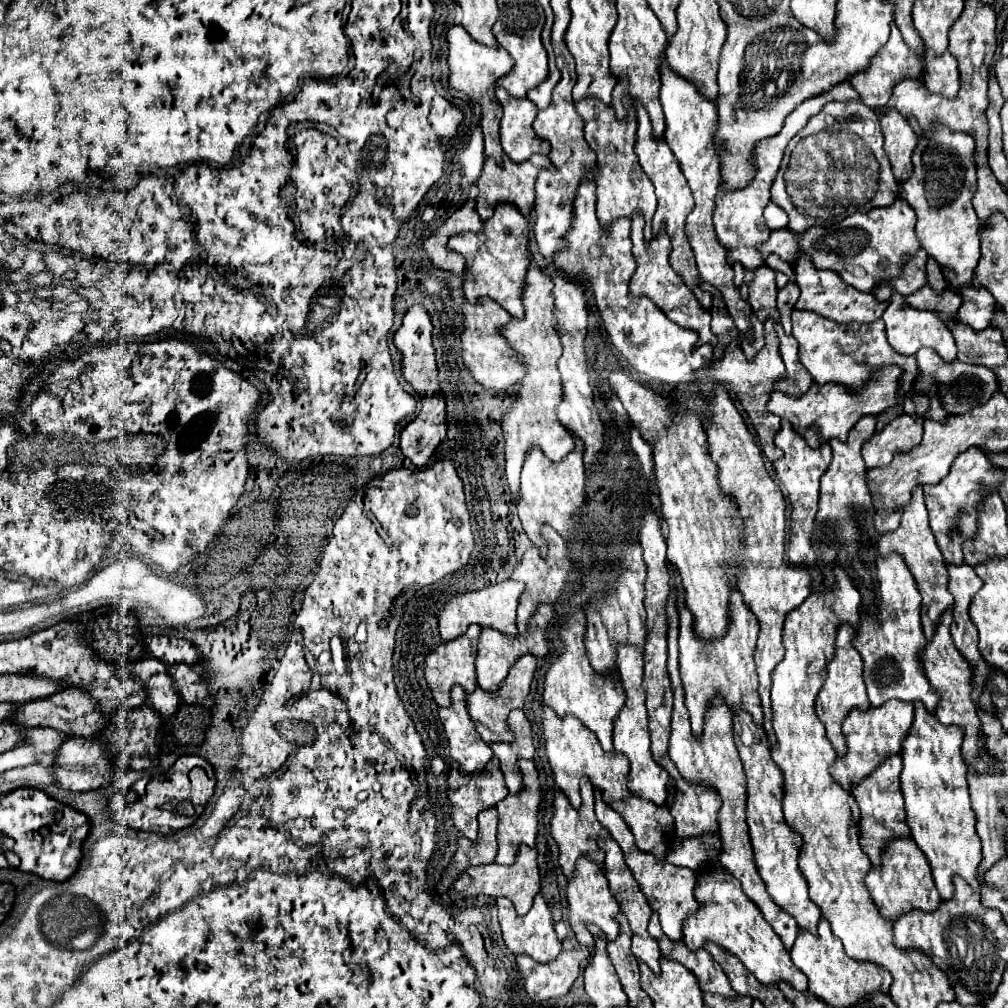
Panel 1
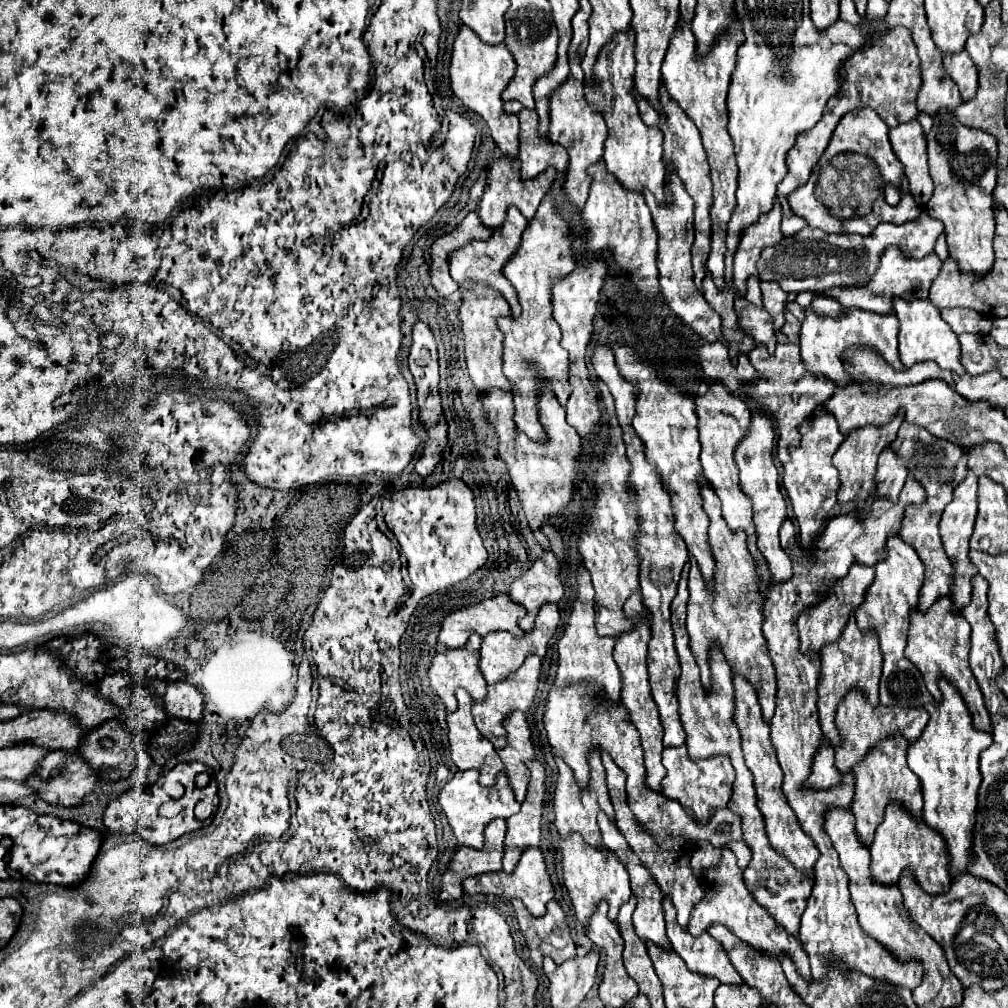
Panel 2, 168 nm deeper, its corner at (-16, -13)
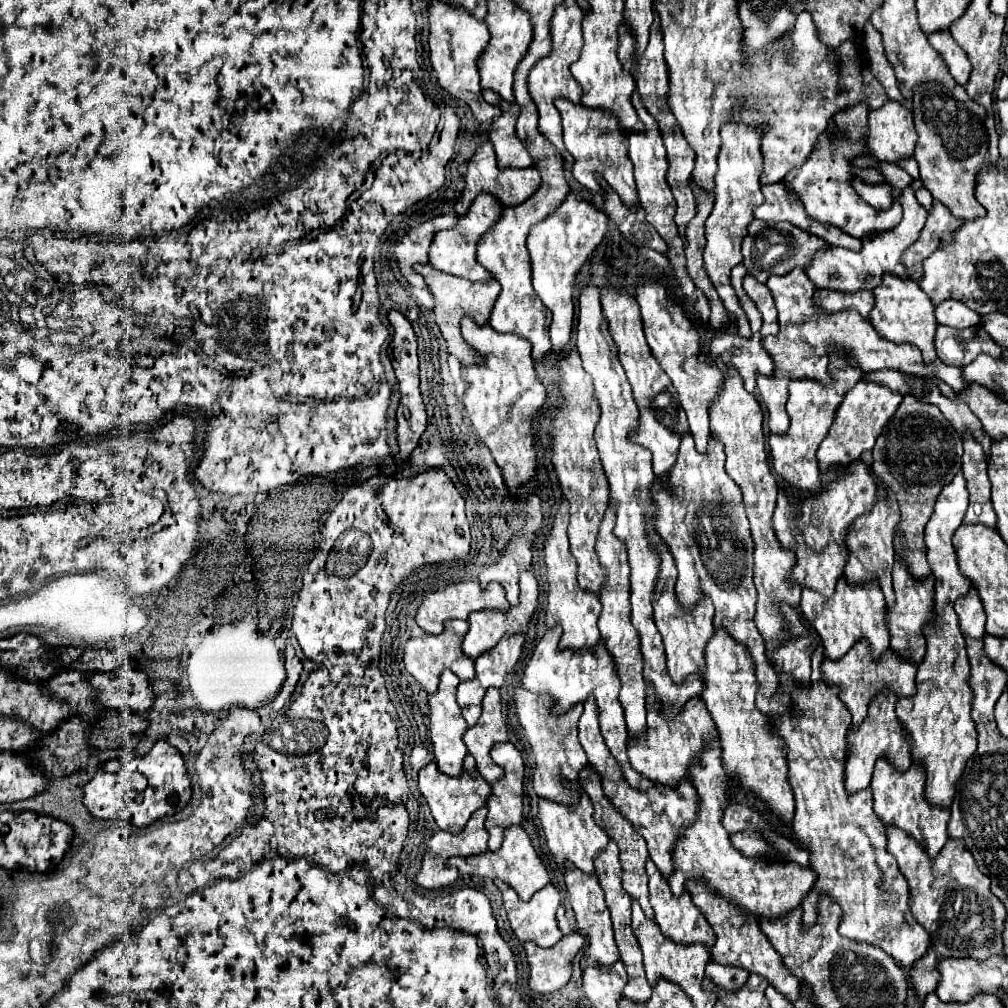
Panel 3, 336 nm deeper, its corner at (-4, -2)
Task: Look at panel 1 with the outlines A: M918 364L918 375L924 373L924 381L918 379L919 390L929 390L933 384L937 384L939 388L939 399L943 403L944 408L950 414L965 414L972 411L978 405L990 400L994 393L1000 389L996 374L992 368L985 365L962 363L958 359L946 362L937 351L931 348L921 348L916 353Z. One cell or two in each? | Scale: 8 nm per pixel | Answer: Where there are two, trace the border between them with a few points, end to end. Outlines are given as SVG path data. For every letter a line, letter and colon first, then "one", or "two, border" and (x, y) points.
A: one

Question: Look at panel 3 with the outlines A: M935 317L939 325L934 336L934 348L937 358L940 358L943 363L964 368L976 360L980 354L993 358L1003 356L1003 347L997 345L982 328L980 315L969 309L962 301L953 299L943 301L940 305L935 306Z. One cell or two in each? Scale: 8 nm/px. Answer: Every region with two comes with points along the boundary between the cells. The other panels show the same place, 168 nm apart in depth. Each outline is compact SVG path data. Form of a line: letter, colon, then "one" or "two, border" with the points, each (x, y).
A: two, border (939, 324), (946, 324), (960, 329), (977, 323), (980, 324)

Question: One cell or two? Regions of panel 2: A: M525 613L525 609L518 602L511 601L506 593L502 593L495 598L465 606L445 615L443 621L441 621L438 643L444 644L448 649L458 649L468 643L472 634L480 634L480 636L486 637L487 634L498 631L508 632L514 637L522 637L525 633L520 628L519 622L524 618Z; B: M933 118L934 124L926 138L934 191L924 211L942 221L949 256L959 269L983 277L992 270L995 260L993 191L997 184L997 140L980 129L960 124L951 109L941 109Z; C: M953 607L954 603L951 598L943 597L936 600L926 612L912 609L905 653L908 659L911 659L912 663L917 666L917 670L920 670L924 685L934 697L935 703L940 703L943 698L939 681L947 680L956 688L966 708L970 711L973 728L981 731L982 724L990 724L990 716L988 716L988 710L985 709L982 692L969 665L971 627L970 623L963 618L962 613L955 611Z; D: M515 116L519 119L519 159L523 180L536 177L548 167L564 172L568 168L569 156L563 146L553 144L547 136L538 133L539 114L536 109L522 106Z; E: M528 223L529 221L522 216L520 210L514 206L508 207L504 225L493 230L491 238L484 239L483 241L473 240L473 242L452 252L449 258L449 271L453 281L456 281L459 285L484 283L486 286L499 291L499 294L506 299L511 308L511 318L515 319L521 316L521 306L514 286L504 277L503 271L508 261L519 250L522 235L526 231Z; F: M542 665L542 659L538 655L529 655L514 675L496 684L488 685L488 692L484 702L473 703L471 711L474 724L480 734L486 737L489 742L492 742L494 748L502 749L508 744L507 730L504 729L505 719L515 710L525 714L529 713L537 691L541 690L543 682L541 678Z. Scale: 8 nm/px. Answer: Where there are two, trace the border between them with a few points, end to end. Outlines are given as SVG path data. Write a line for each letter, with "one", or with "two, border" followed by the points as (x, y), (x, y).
A: one
B: one
C: one
D: one
E: one
F: one

